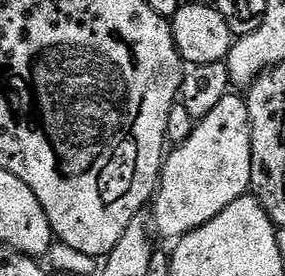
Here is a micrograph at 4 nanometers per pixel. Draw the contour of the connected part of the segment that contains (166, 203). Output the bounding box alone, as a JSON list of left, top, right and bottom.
[152,94,252,242]

